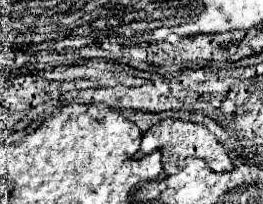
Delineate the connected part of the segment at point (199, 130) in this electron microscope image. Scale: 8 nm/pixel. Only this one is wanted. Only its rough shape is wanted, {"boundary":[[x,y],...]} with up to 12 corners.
{"boundary":[[160,121],[142,135],[136,157],[162,153],[166,175],[186,157],[216,173],[234,167],[202,123]]}

